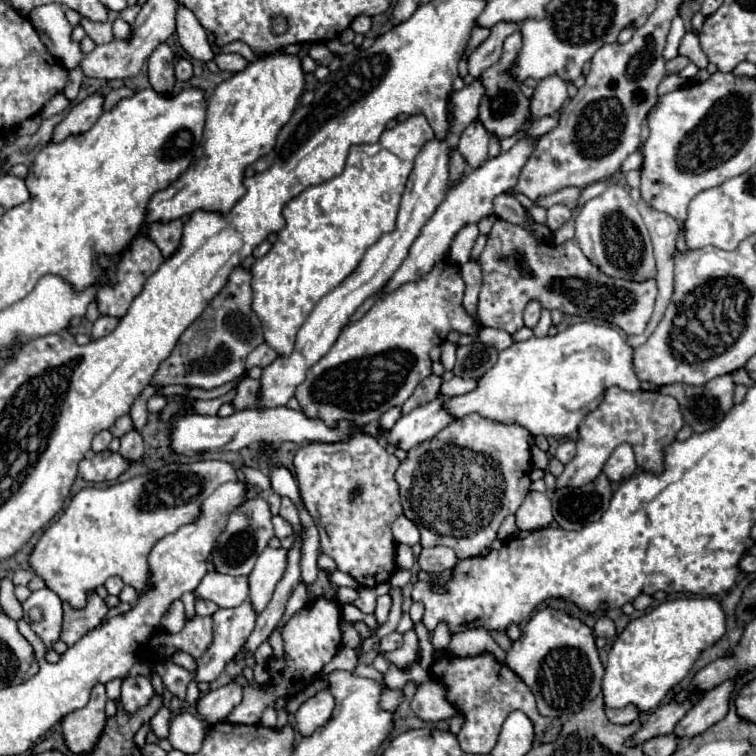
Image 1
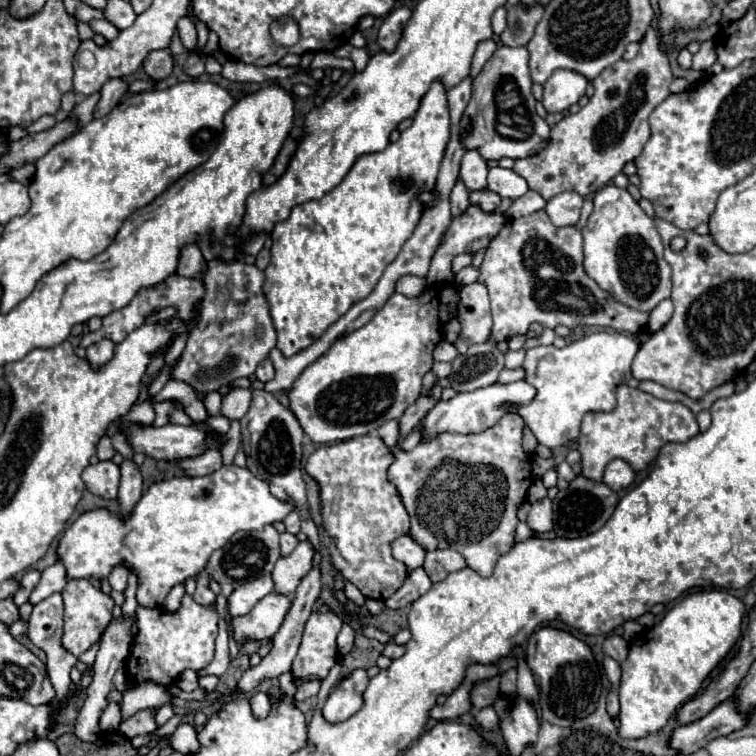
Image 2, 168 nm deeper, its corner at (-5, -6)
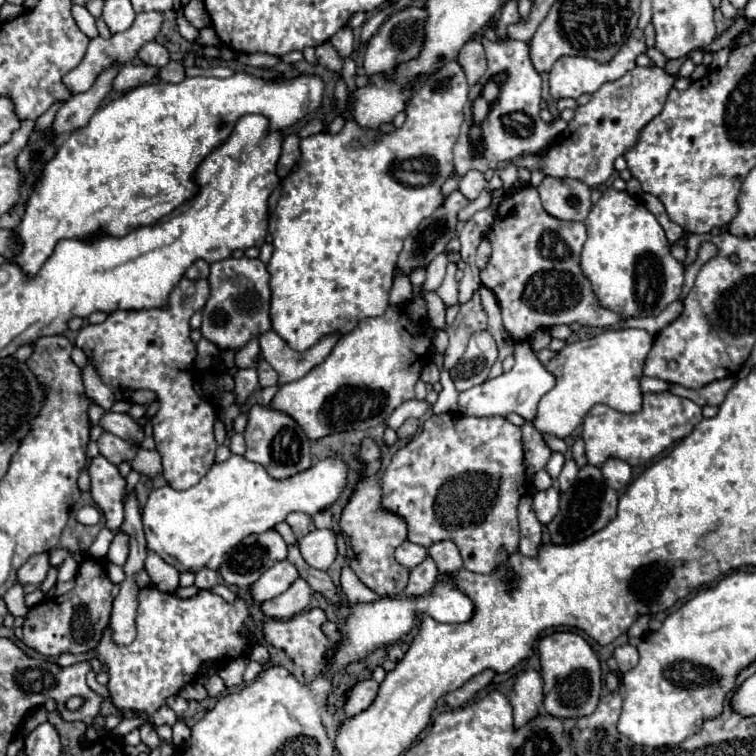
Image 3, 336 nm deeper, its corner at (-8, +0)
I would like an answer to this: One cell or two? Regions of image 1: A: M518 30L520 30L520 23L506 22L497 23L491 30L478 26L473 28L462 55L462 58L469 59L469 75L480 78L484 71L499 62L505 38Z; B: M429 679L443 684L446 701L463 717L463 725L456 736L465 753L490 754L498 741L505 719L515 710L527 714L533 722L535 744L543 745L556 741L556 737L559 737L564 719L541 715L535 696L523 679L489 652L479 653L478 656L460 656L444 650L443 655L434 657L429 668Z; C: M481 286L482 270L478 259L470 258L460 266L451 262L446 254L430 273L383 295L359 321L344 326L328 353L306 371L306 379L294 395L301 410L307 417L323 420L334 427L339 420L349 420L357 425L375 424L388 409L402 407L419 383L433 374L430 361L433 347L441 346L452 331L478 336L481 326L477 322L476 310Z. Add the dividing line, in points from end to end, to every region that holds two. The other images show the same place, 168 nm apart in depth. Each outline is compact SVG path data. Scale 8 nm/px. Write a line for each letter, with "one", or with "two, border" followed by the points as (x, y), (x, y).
A: two, border (490, 30), (489, 34), (468, 57)
B: one
C: two, border (460, 266), (460, 274), (465, 285), (462, 306), (476, 319)

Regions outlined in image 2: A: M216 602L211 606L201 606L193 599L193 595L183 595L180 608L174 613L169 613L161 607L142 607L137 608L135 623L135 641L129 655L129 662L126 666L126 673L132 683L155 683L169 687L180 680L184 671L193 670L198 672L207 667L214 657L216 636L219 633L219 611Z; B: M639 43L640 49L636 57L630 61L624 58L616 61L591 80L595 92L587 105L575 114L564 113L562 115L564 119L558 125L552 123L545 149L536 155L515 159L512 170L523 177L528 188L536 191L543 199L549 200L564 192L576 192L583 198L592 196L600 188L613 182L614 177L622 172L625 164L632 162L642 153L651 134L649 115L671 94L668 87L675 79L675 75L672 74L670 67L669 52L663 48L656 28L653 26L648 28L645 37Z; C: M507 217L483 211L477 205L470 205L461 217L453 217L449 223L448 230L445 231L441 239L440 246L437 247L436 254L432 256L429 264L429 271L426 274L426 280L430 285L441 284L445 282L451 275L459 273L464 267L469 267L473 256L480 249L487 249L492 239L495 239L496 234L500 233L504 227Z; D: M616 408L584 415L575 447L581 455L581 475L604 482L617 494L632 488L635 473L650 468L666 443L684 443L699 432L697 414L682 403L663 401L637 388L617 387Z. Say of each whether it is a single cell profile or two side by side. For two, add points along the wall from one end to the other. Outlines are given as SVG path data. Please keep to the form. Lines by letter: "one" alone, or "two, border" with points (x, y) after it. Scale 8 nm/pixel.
A: one
B: one
C: two, border (473, 255), (469, 252), (459, 253), (450, 263), (450, 270), (453, 274)
D: two, border (635, 472), (622, 458), (614, 458), (603, 469), (602, 481)

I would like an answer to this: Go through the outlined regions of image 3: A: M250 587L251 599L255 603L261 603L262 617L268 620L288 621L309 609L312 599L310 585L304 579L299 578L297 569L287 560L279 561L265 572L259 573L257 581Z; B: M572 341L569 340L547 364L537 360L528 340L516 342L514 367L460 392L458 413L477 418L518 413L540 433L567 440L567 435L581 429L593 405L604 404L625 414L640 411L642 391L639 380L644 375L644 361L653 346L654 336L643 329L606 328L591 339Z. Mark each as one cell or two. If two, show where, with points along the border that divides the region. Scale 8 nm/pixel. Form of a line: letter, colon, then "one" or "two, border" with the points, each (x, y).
A: two, border (298, 578), (285, 590), (261, 603)
B: two, border (544, 364), (546, 370), (554, 378), (554, 384), (538, 401), (534, 416), (530, 421)

